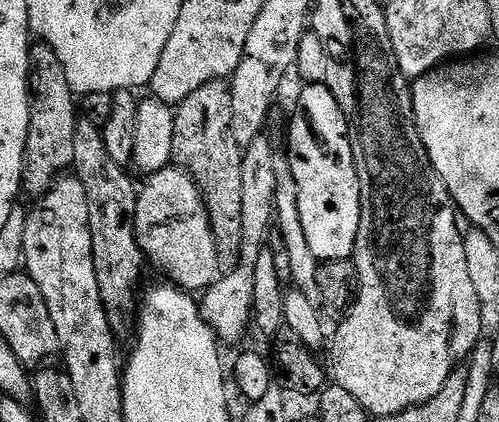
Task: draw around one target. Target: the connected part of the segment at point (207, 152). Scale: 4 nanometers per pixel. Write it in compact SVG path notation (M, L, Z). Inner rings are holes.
M222 80L203 84L175 107L175 142L173 162L186 171L199 188L209 213L211 232L222 271L237 266L243 248L243 188L241 184L242 147L237 147L238 135L233 125L234 110L229 95L230 83ZM237 137L237 138L236 138Z

